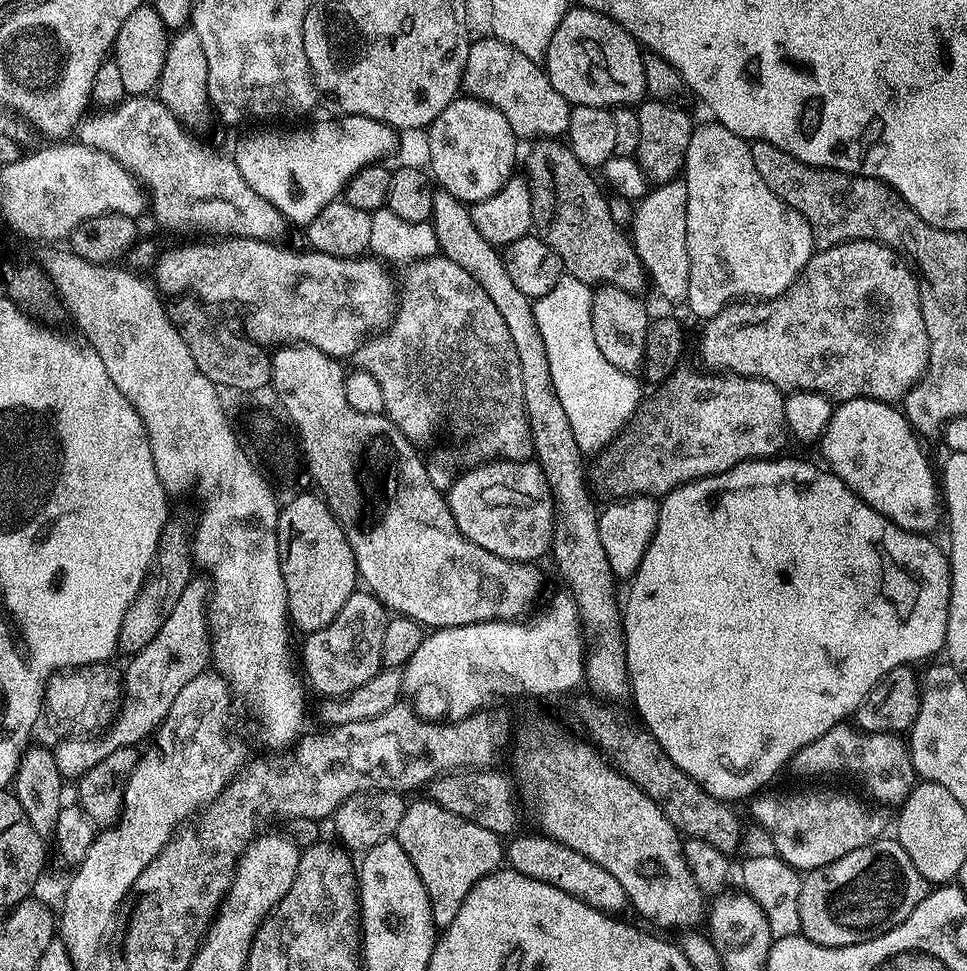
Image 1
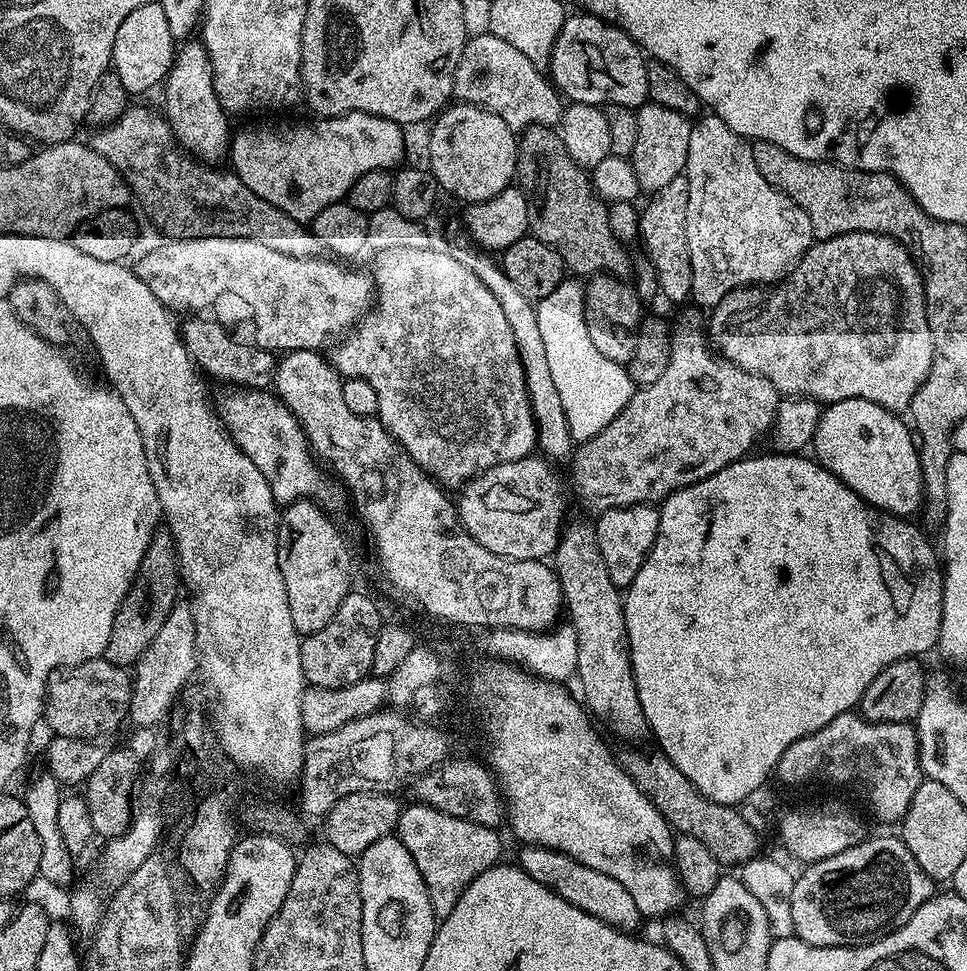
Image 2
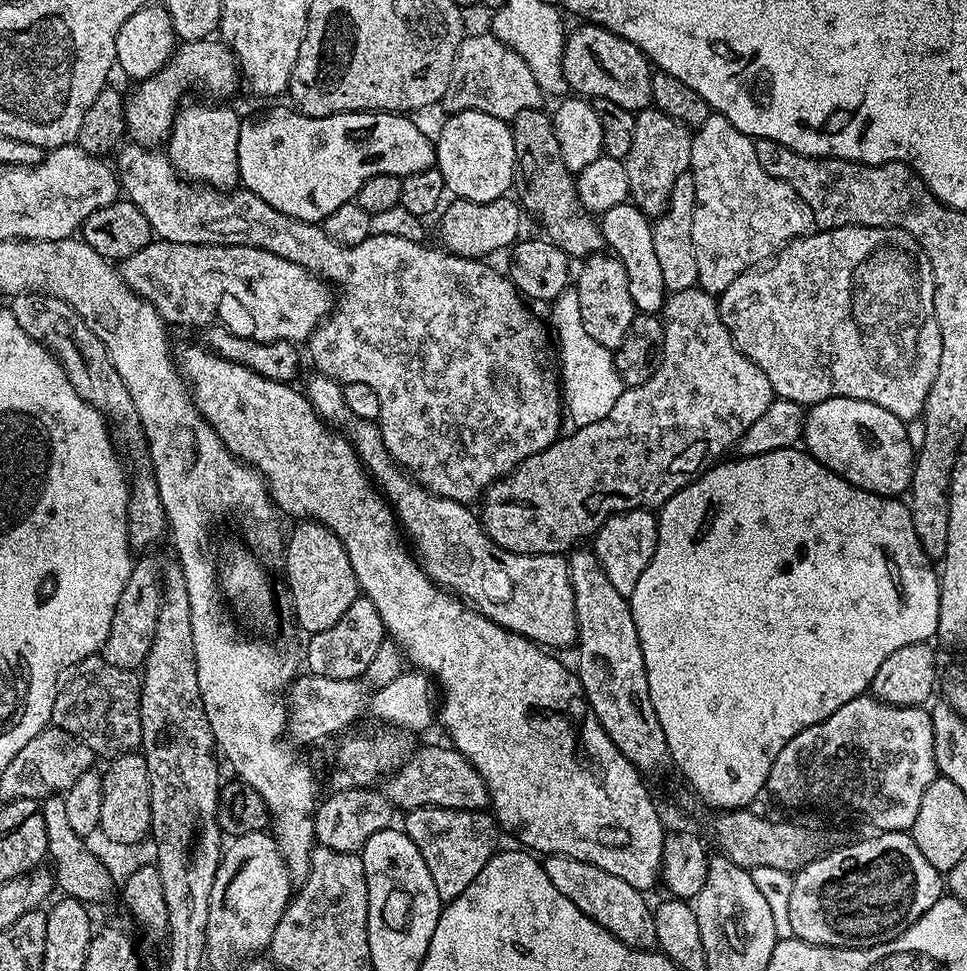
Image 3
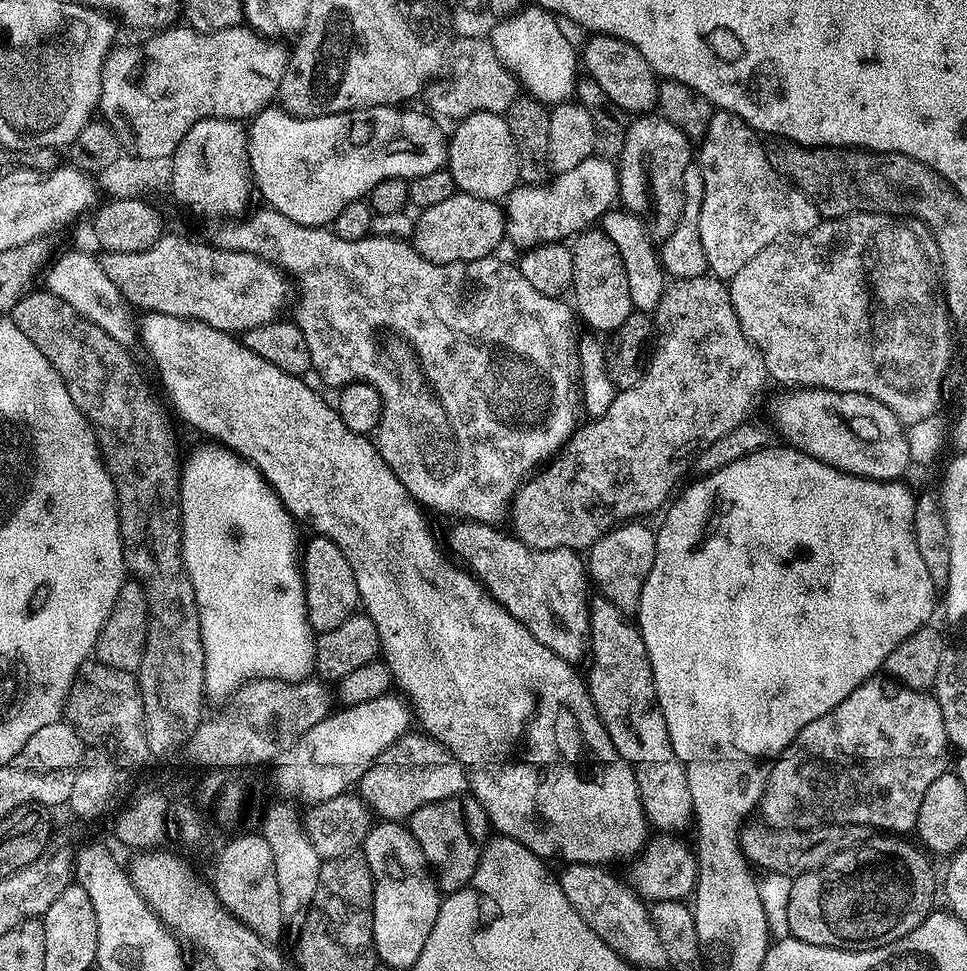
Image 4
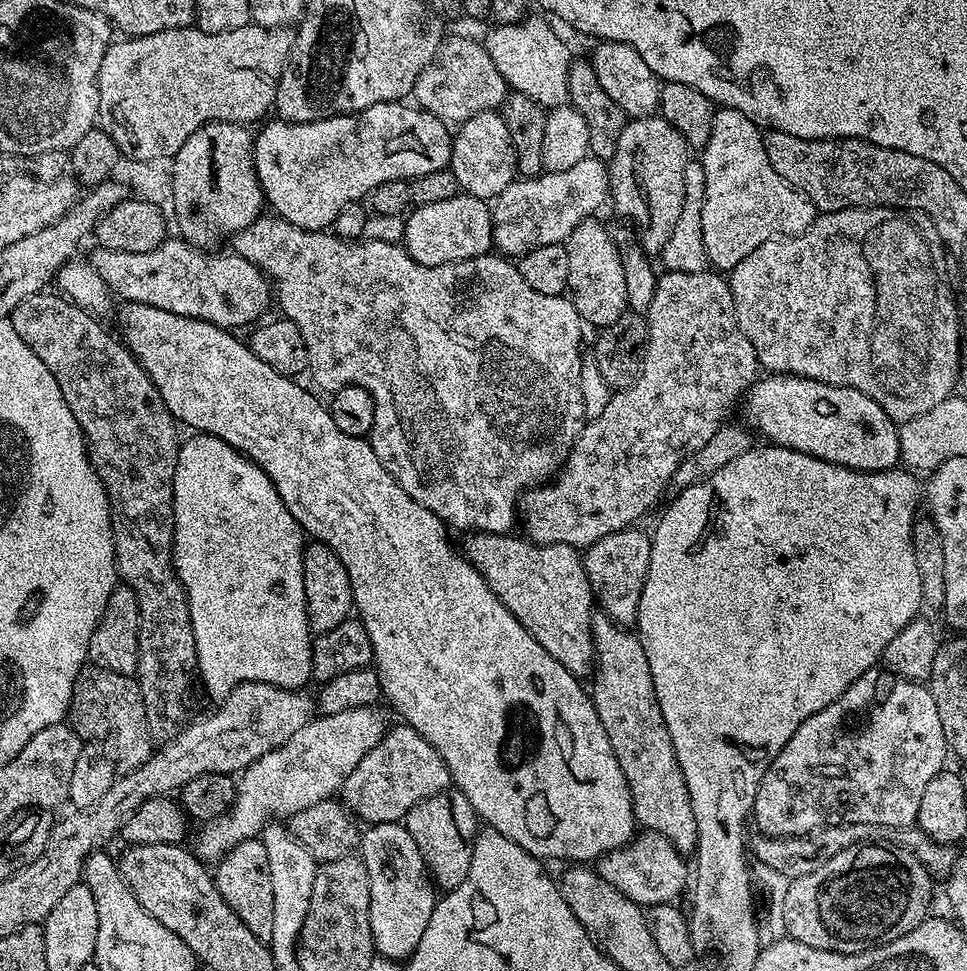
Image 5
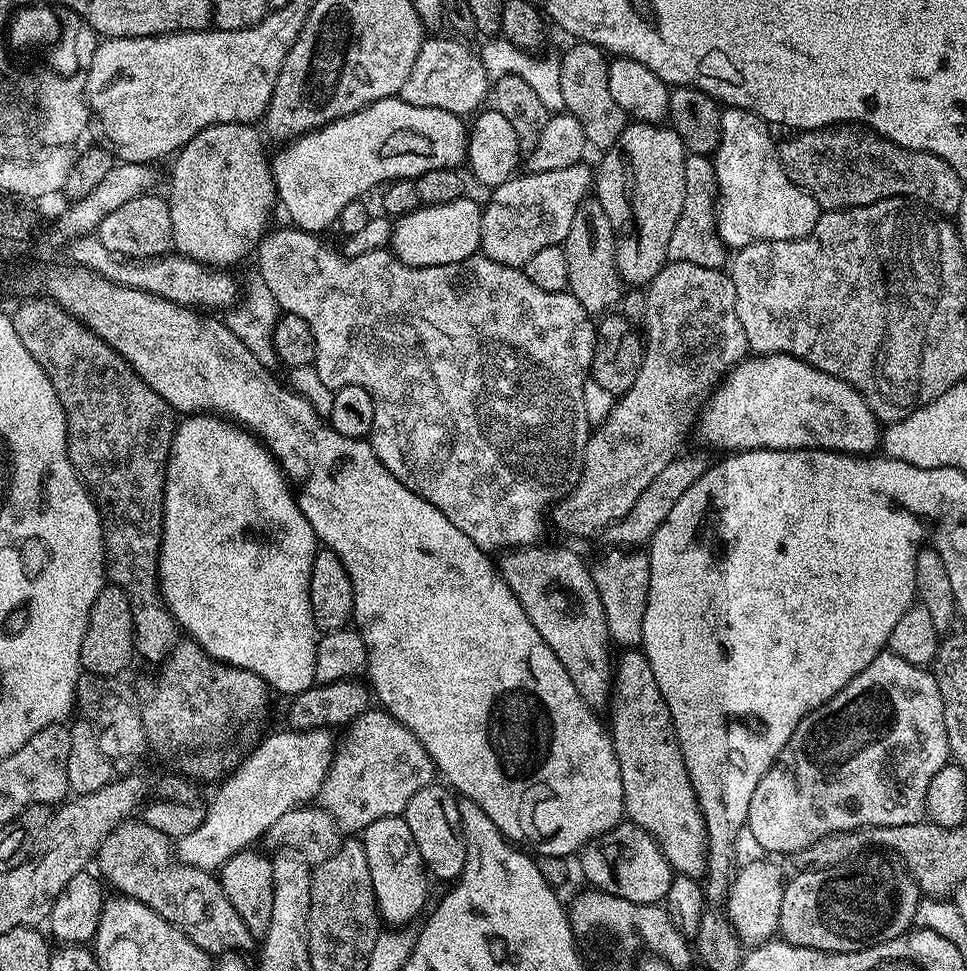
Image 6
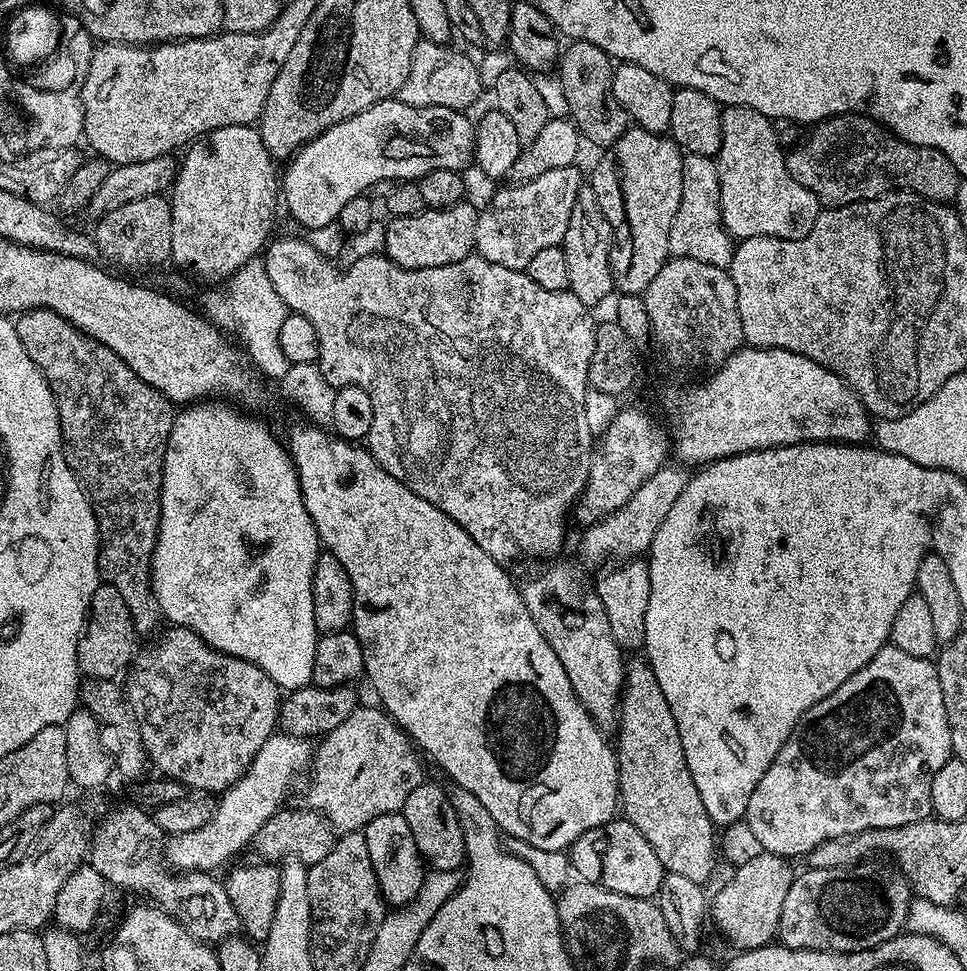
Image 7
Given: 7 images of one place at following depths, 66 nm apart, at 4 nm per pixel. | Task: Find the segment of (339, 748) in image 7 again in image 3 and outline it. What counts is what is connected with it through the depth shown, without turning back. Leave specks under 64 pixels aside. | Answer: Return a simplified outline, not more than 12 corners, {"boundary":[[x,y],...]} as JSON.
{"boundary":[[451,746],[417,747],[387,777],[393,809],[489,807]]}

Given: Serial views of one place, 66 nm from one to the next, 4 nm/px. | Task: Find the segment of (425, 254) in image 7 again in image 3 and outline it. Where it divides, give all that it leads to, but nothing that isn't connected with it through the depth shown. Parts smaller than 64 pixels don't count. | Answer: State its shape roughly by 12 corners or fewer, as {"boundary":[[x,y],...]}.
{"boundary":[[503,196],[453,199],[439,213],[441,242],[471,260],[511,249],[522,208]]}

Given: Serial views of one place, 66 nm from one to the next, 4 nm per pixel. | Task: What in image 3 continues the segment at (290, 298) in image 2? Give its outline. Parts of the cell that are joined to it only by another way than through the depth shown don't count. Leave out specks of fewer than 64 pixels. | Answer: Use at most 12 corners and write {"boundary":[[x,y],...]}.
{"boundary":[[157,239],[118,271],[165,325],[237,304],[258,342],[307,341],[334,292],[250,246]]}

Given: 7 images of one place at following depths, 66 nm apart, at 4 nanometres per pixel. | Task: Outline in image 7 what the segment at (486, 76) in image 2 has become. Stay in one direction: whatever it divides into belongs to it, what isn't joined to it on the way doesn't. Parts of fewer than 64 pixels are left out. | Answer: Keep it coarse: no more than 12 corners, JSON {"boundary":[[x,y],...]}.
{"boundary":[[419,40],[398,99],[468,107],[480,96],[475,59]]}

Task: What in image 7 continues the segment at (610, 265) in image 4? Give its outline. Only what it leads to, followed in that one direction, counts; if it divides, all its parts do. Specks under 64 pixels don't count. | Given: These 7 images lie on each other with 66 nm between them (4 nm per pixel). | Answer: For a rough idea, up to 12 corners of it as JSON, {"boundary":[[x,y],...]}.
{"boundary":[[581,183],[562,245],[568,291],[595,306],[614,292],[614,237]]}

